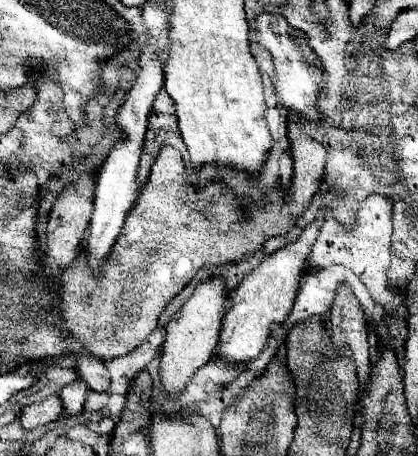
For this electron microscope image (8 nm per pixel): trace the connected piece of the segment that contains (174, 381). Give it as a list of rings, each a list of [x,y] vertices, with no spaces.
[[[211,276],[195,284],[191,298],[167,324],[161,358],[161,380],[171,396],[177,396],[185,388],[187,380],[197,372],[197,368],[201,368],[213,356],[219,342],[219,326],[223,322],[223,310],[227,308],[227,300],[229,294],[223,294],[223,276]]]

